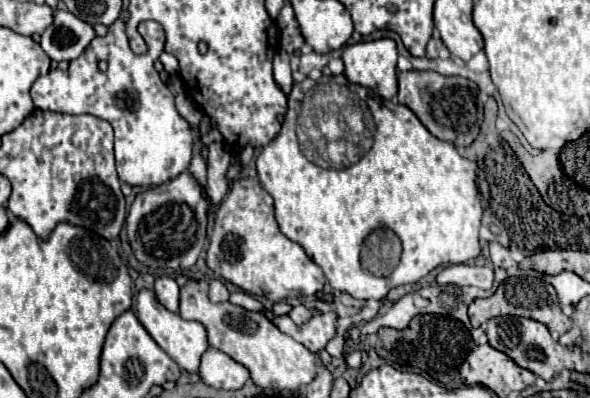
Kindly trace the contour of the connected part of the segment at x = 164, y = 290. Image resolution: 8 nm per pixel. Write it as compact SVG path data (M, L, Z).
M161 276L155 280L155 292L157 292L157 298L159 302L171 310L171 312L179 312L179 298L181 298L181 290L177 286L177 282L173 278L167 278L167 276Z

